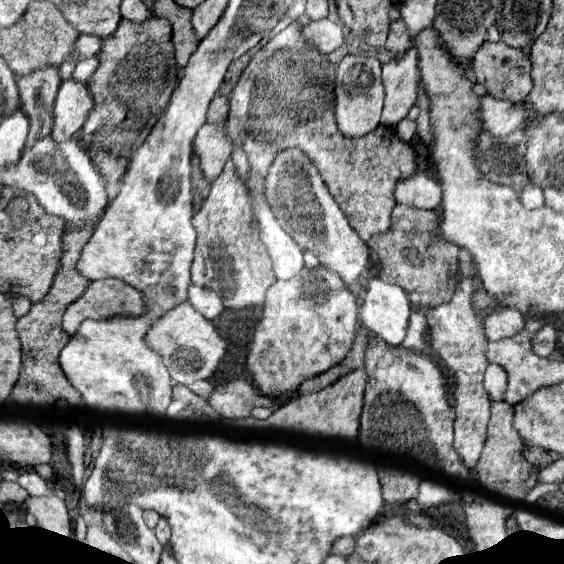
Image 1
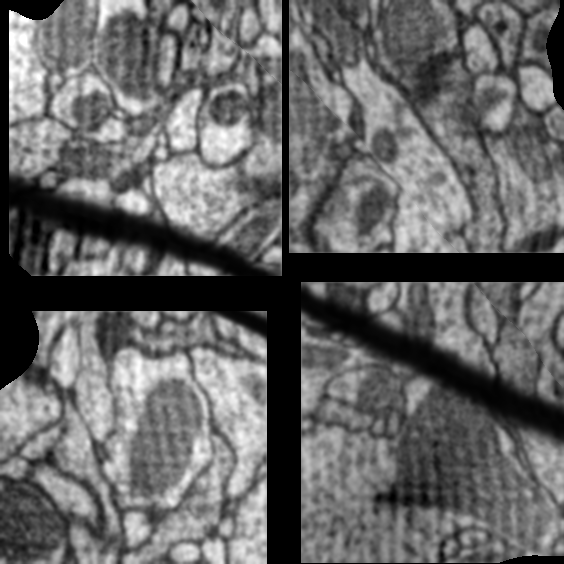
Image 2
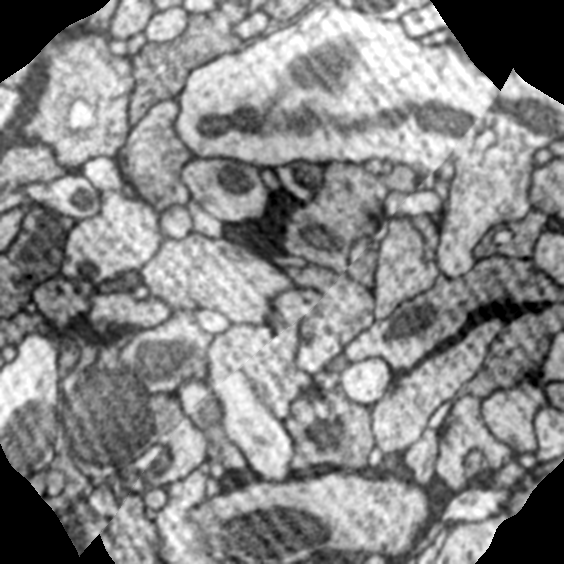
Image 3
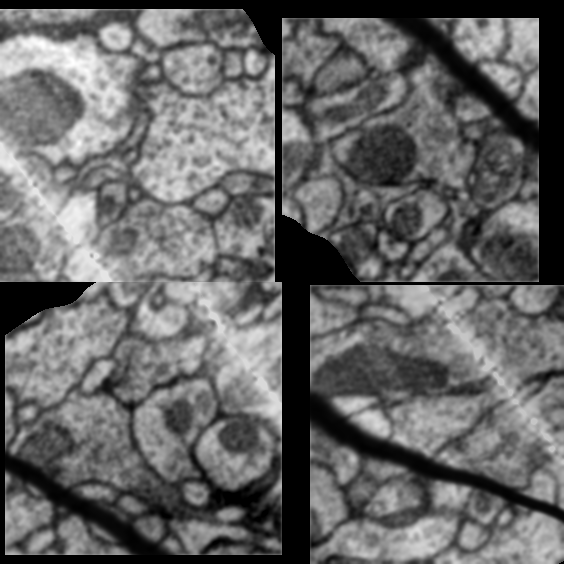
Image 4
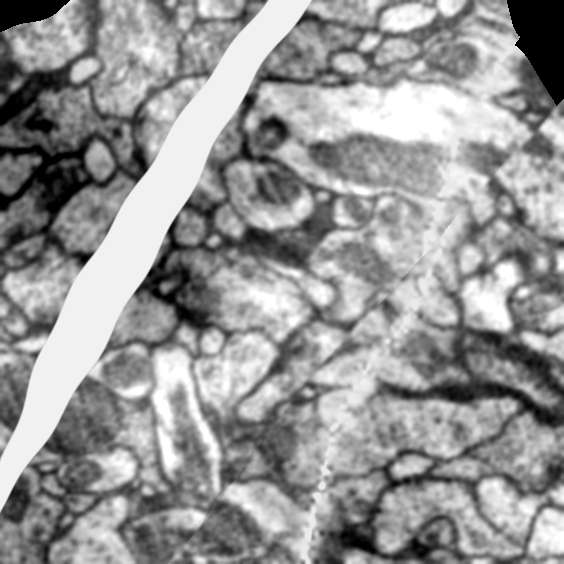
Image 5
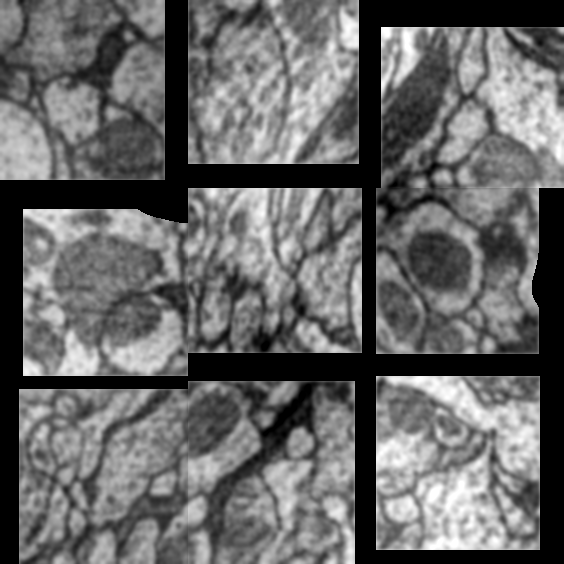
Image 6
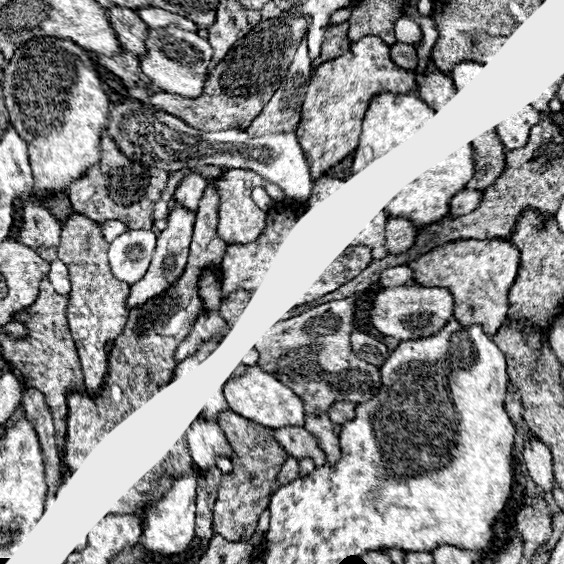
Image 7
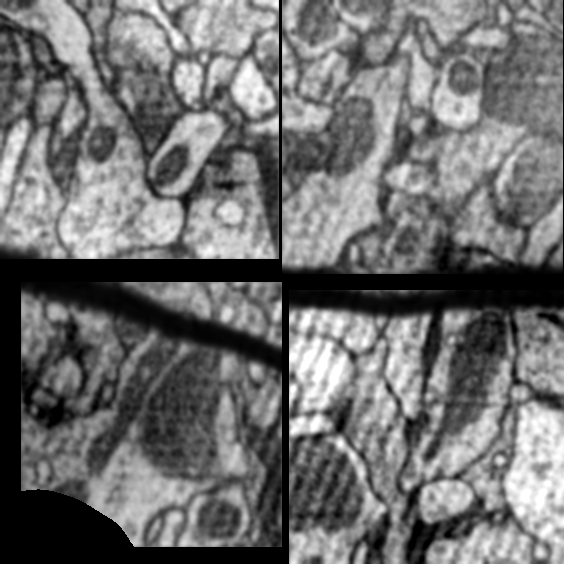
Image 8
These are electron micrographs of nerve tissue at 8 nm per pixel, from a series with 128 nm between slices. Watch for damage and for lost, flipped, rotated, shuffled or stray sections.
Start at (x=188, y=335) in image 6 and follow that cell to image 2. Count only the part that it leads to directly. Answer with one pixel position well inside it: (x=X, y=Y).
(x=133, y=204)

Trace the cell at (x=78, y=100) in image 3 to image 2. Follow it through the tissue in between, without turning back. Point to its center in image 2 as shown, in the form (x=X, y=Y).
(x=536, y=193)

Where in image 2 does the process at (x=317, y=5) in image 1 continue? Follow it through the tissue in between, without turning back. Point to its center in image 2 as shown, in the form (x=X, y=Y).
(x=249, y=26)

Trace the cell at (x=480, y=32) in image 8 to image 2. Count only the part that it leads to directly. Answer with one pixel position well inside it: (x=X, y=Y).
(x=265, y=46)

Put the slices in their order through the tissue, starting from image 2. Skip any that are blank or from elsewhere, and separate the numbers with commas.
2, 1, 8, 3, 5, 7, 4, 6

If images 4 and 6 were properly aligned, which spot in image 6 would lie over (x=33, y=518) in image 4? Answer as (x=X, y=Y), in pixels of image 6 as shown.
(x=33, y=59)

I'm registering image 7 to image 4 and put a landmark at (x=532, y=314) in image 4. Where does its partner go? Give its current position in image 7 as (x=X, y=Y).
(x=161, y=504)

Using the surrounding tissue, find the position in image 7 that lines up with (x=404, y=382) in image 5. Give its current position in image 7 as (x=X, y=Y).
(x=127, y=300)

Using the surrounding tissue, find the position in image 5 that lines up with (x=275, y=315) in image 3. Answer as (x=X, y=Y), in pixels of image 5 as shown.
(x=277, y=335)

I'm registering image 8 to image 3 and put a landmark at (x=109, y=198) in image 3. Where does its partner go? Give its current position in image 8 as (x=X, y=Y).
(x=145, y=210)

